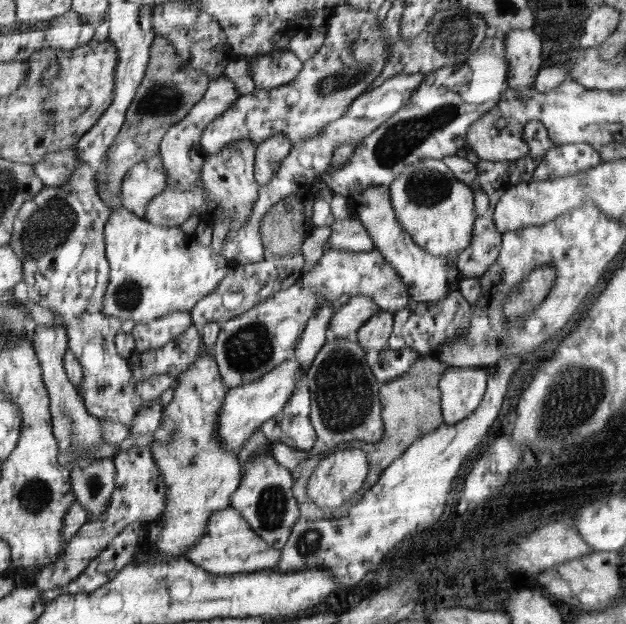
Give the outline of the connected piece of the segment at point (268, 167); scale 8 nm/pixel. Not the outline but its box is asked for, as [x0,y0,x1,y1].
[254,133,292,186]

